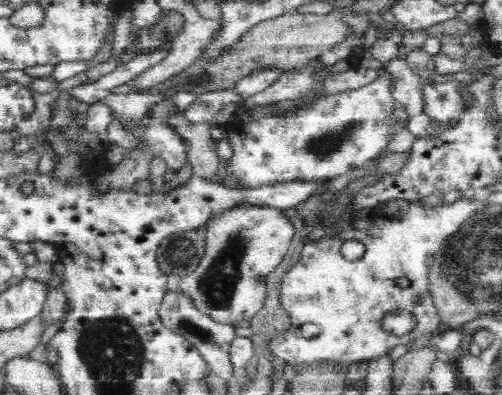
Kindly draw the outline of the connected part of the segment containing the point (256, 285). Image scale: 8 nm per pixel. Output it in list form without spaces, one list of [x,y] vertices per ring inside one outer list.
[[[237,202],[214,211],[206,221],[205,253],[198,263],[198,269],[181,281],[182,292],[191,299],[196,309],[219,324],[233,325],[248,321],[261,309],[265,301],[265,277],[283,261],[291,241],[295,237],[295,225],[285,215],[285,209],[273,204]]]

